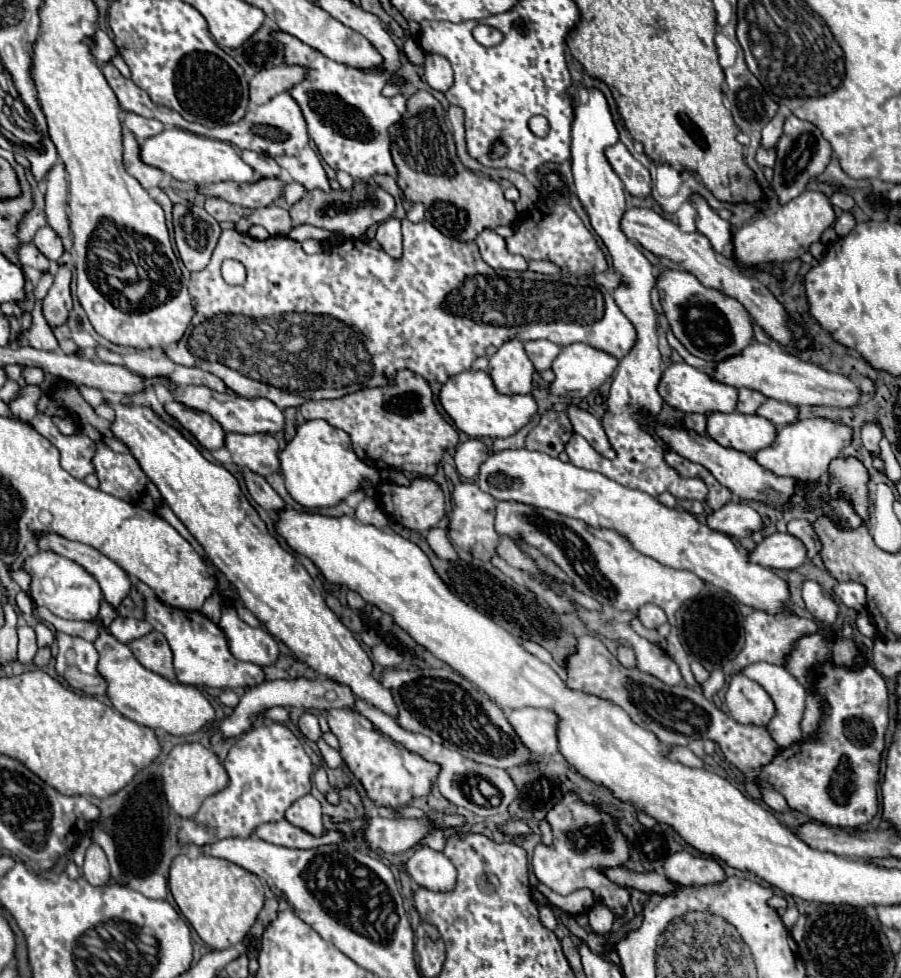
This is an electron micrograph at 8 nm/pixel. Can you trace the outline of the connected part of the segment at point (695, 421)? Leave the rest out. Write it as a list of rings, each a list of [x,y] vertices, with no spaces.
[[[688,415],[682,423],[678,423],[678,425],[682,425],[682,427],[686,427],[686,429],[694,429],[696,433],[700,433],[700,435],[704,435],[706,433],[706,415]]]

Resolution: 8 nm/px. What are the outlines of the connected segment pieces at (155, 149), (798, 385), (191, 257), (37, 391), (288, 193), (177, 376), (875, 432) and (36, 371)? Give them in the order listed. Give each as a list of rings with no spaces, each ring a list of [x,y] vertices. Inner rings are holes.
[[[166,129],[150,139],[140,143],[140,159],[146,165],[158,167],[160,171],[172,175],[184,183],[212,185],[218,181],[236,181],[236,183],[254,183],[258,177],[252,167],[248,167],[240,155],[224,141],[202,137],[184,129]]]
[[[758,341],[750,343],[738,355],[732,355],[730,359],[722,359],[722,363],[716,363],[710,377],[718,383],[726,383],[736,389],[746,387],[790,405],[824,405],[844,409],[856,405],[860,397],[860,391],[852,379],[838,373],[830,373],[814,363],[806,363],[794,355],[784,353],[782,349],[762,345]]]
[[[180,205],[174,207],[174,233],[176,233],[176,247],[178,247],[180,259],[182,259],[182,263],[186,265],[188,271],[202,271],[202,269],[208,265],[208,261],[210,261],[210,257],[212,257],[212,251],[214,251],[214,247],[216,247],[216,241],[218,241],[218,237],[220,237],[220,225],[210,217],[212,229],[210,229],[210,233],[208,233],[208,243],[206,243],[206,247],[204,247],[202,251],[192,249],[192,247],[186,243],[186,235],[184,235],[182,223],[180,223],[182,217],[184,217],[186,213],[190,213],[190,211],[184,209],[184,207],[180,207]]]
[[[25,384],[20,388],[18,397],[9,404],[9,407],[18,419],[24,423],[30,423],[30,419],[36,415],[36,405],[41,396],[42,391],[39,386]]]
[[[290,181],[286,185],[286,189],[284,189],[284,199],[286,199],[288,205],[298,203],[298,199],[302,199],[302,195],[306,195],[306,189],[300,183],[296,183],[296,181]]]
[[[176,365],[176,369],[166,375],[166,379],[170,379],[170,383],[174,383],[176,387],[180,385],[206,385],[212,391],[226,391],[226,385],[222,379],[218,379],[212,373],[206,373],[202,369],[196,367],[184,367],[184,365]]]
[[[864,423],[862,425],[862,443],[870,453],[876,453],[876,455],[880,453],[880,449],[878,449],[880,437],[882,437],[882,433],[880,433],[880,429],[876,429],[874,423]]]
[[[26,367],[24,377],[26,377],[26,383],[44,383],[46,371],[42,371],[40,367]]]

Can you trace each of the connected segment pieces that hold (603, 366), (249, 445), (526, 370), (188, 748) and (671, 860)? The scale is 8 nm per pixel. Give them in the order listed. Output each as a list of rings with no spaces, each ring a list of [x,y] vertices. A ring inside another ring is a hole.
[[[572,343],[566,345],[560,355],[554,359],[552,363],[552,371],[554,371],[554,381],[548,385],[548,391],[556,397],[564,397],[564,399],[572,399],[572,401],[580,401],[584,399],[588,393],[596,391],[612,373],[616,367],[616,359],[604,351],[598,351],[590,345],[584,343]]]
[[[226,433],[224,447],[230,451],[232,461],[240,469],[250,469],[262,477],[268,477],[278,471],[278,443],[272,435],[254,433]]]
[[[522,341],[504,343],[490,357],[488,375],[502,395],[528,395],[532,391],[534,365],[530,363]]]
[[[182,743],[176,745],[170,751],[170,755],[164,759],[162,781],[164,781],[166,799],[172,805],[172,809],[182,817],[192,817],[206,797],[222,791],[226,783],[230,783],[230,777],[226,775],[220,757],[212,749],[200,743]]]
[[[678,851],[670,855],[664,863],[664,871],[672,881],[692,887],[718,885],[726,881],[726,873],[716,859],[696,857],[688,851]]]

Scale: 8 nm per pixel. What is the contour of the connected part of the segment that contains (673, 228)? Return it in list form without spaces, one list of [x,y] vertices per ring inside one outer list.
[[[630,207],[630,209],[626,209],[622,219],[620,219],[620,227],[622,227],[624,235],[630,241],[640,243],[646,251],[654,253],[656,257],[664,257],[664,259],[676,263],[682,271],[694,273],[704,287],[718,289],[718,291],[734,297],[736,301],[740,301],[744,305],[744,309],[754,317],[754,321],[766,331],[766,335],[770,335],[772,339],[780,341],[782,345],[790,345],[792,343],[788,317],[784,313],[784,307],[776,301],[776,297],[768,291],[768,287],[760,279],[736,271],[730,263],[722,263],[718,259],[716,251],[712,249],[710,241],[702,233],[698,233],[698,231],[696,233],[684,233],[674,221],[664,219],[656,211],[644,209],[644,207]]]

